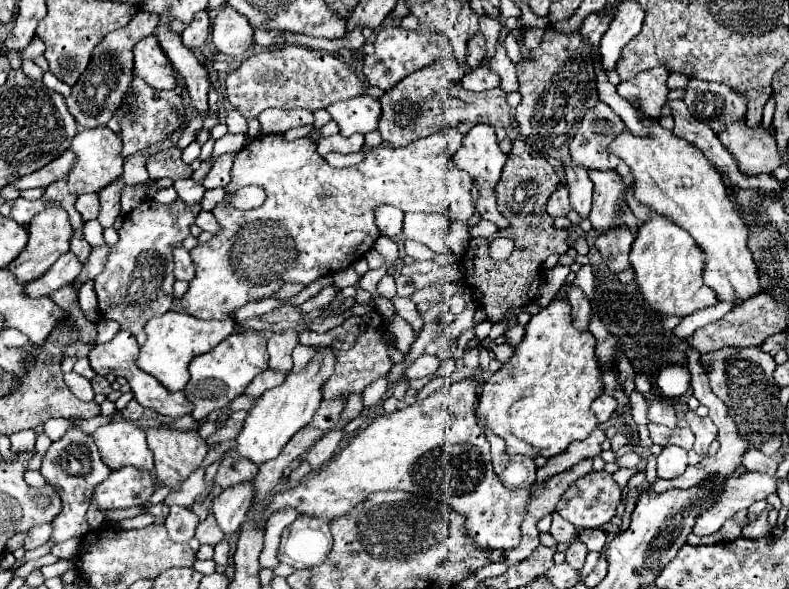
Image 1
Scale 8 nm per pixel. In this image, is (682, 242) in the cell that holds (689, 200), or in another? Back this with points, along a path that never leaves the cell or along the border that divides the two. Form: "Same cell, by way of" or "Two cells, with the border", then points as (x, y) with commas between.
Two cells, with the border (652, 213), (665, 216), (665, 218), (679, 225), (693, 237), (697, 246), (704, 252), (703, 272), (705, 284), (716, 292), (718, 301)

